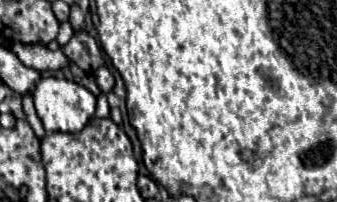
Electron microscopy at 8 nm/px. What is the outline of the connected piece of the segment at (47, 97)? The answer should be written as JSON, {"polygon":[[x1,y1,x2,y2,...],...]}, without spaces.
{"polygon":[[41,78,35,92,33,92,33,100,35,100,35,108,37,108,37,116,41,118,43,126,47,132,67,132,67,134,77,134,85,128,85,124,95,116,95,96,65,78]]}

